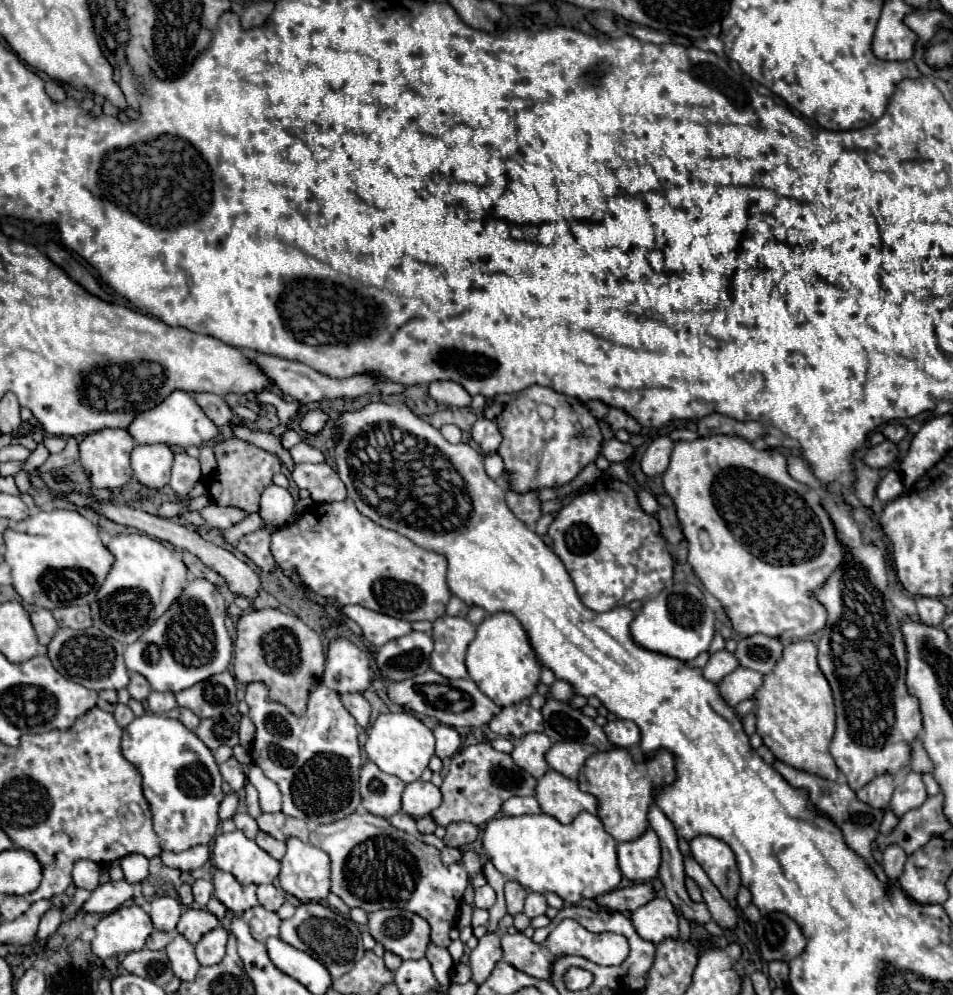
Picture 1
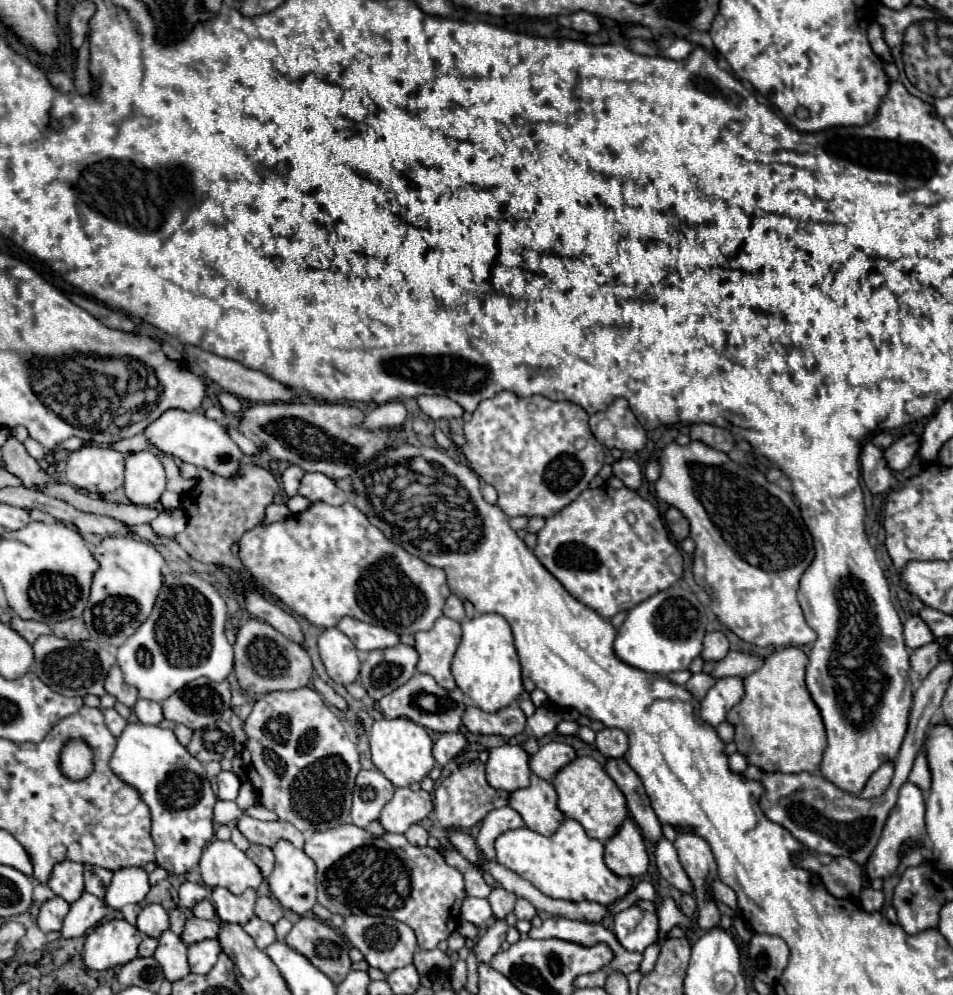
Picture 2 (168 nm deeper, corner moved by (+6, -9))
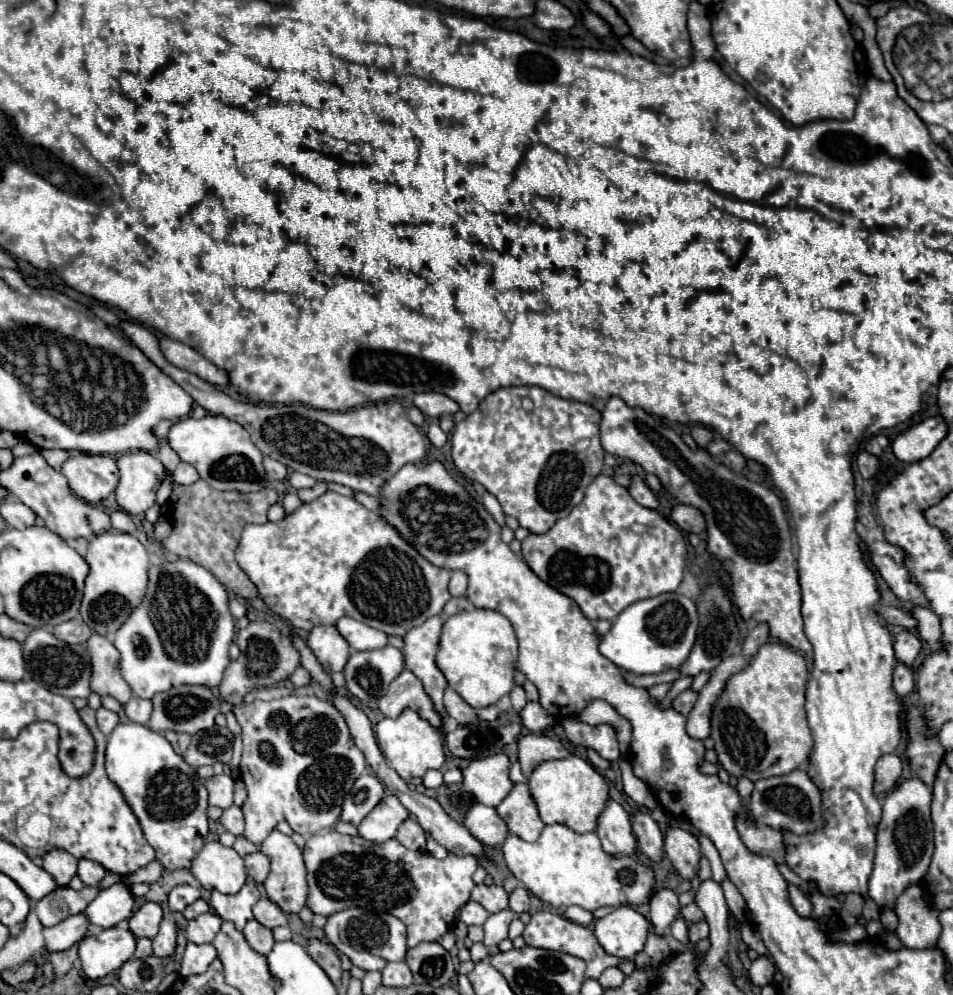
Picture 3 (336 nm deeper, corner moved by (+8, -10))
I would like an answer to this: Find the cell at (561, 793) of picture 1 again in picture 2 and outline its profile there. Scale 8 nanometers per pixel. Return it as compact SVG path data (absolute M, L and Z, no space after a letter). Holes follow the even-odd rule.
M532 774L530 786L512 792L508 806L522 816L524 824L530 830L542 836L550 836L564 820L564 814L558 810L556 800L558 796L554 786Z

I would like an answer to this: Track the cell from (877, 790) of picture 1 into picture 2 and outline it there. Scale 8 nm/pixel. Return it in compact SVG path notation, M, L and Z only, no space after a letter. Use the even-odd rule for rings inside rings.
M884 762L868 780L866 788L862 790L862 798L874 798L874 796L882 796L884 790L888 788L890 780L894 774L894 762Z

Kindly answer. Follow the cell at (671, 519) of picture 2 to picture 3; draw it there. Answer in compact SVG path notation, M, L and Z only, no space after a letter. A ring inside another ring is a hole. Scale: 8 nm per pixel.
M676 505L670 517L684 533L704 533L704 517L696 507Z

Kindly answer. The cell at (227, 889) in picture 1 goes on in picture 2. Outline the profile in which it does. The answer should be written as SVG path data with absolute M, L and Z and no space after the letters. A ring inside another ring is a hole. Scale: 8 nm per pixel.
M214 888L212 890L212 904L214 904L214 910L222 922L246 924L254 916L256 890L248 888L244 894L234 896L226 888Z

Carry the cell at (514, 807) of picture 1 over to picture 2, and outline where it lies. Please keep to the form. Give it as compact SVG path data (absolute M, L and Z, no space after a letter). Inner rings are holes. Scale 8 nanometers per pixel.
M510 806L506 808L496 808L494 812L488 812L480 824L480 832L478 832L478 846L484 854L484 858L492 860L496 856L494 852L494 840L508 832L508 830L516 830L516 828L522 828L524 826L524 820L520 818L520 814L516 810L512 810Z

